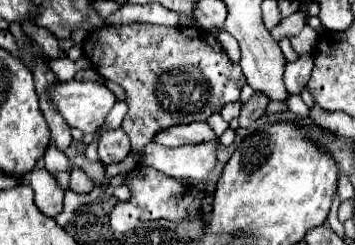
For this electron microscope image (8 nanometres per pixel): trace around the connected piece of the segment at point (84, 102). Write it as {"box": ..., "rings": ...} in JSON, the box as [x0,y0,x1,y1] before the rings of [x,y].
{"box":[49,81,117,133],"rings":[[[91,81],[57,83],[49,93],[69,127],[77,127],[83,133],[95,133],[117,103],[115,95],[103,83]]]}

